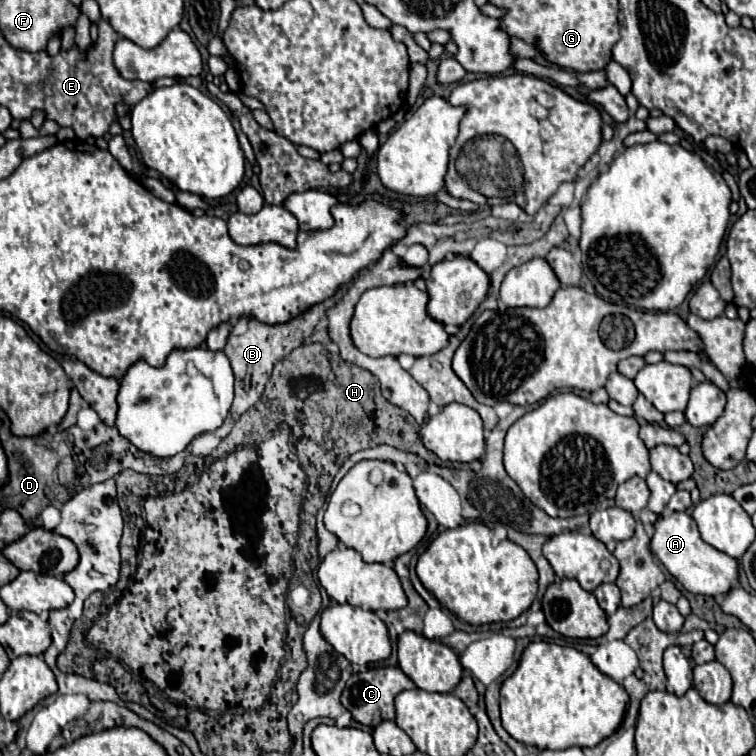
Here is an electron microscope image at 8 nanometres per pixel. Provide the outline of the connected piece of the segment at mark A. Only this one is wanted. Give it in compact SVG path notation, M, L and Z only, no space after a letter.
M673 512L671 516L659 516L653 524L655 532L649 542L651 554L669 570L669 574L683 584L691 594L723 596L737 580L737 560L715 550L701 540L695 520L687 512Z

